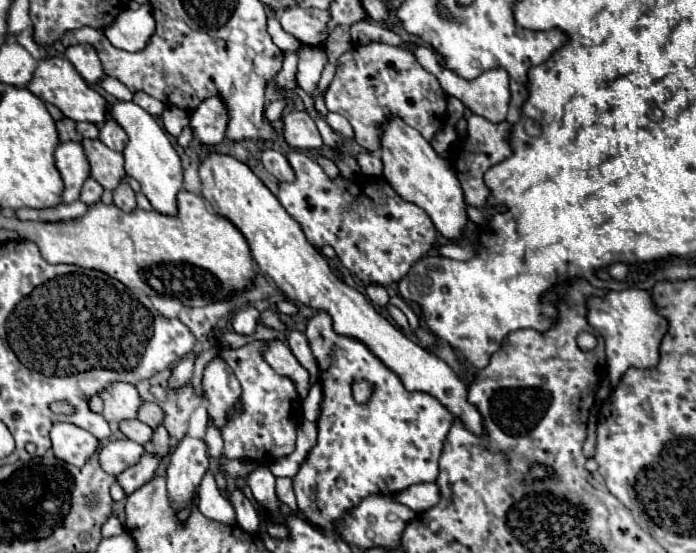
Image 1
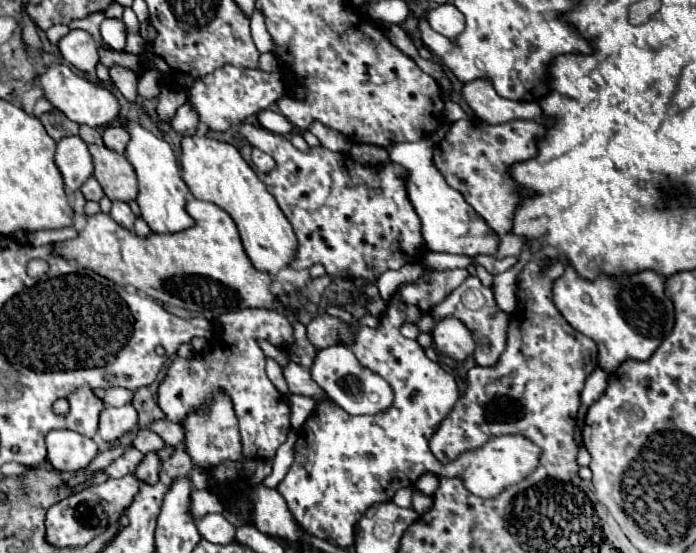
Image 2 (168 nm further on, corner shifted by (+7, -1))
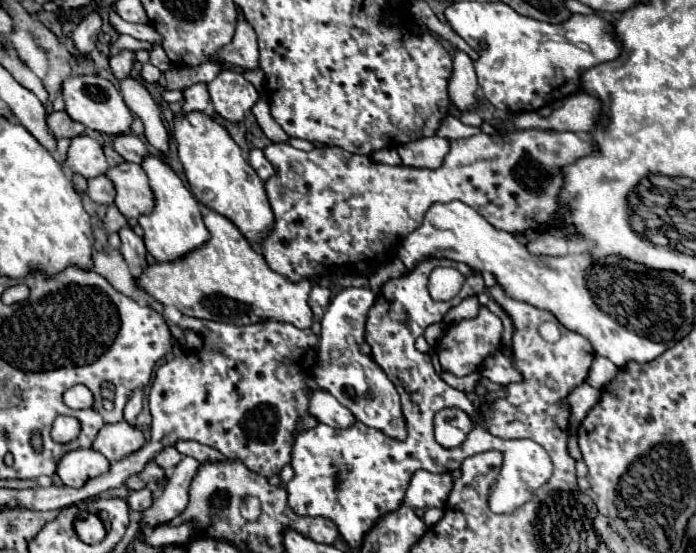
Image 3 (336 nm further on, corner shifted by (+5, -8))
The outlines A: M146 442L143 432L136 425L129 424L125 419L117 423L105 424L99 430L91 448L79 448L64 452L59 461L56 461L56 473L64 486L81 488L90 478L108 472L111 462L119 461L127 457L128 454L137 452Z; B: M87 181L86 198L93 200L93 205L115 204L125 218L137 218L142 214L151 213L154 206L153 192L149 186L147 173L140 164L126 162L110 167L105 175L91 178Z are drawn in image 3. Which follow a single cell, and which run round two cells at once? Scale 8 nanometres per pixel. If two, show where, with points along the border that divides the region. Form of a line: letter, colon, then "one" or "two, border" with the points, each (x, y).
A: two, border (92, 446), (101, 454), (109, 463)
B: two, border (104, 176), (112, 183), (115, 192), (114, 203)

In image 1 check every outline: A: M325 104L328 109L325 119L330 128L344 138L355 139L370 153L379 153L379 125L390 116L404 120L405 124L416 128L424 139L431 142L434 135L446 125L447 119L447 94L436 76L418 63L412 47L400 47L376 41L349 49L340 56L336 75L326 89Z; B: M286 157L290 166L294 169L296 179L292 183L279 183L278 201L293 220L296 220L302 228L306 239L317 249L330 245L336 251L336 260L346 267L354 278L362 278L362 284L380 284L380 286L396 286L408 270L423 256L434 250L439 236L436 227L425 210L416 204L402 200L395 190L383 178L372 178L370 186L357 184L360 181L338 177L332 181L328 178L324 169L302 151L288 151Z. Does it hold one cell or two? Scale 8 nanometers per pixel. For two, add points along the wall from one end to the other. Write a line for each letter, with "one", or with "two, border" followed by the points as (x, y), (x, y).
A: two, border (328, 111), (341, 114), (351, 126), (355, 138)
B: one

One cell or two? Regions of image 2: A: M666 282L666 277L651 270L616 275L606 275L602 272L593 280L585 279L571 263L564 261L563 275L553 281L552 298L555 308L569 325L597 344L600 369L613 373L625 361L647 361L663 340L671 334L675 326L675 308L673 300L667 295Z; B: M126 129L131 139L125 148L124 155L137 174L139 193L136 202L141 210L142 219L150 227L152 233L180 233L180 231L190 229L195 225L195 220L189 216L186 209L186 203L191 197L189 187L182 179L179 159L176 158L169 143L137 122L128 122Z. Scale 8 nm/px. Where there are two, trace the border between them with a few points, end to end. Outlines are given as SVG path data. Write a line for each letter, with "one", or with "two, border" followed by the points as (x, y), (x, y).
A: one
B: one

